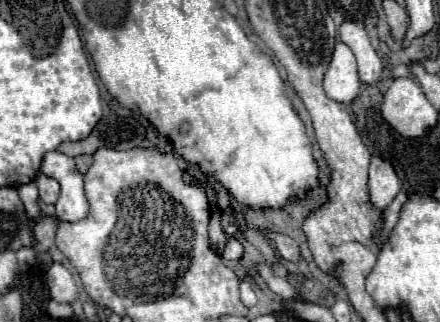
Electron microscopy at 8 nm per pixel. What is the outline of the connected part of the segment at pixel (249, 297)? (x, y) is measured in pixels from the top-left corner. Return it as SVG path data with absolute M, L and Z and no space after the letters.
M246 278L240 280L240 298L242 298L242 302L244 302L246 306L254 306L254 304L256 304L254 288L252 288L250 280L246 280Z

